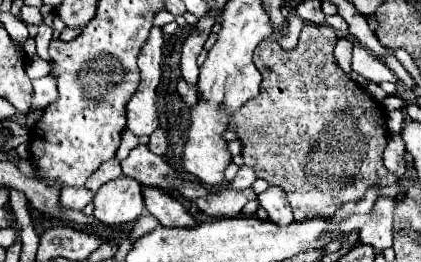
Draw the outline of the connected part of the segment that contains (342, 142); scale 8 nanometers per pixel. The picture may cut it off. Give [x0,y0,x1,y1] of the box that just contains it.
[230,23,396,223]

